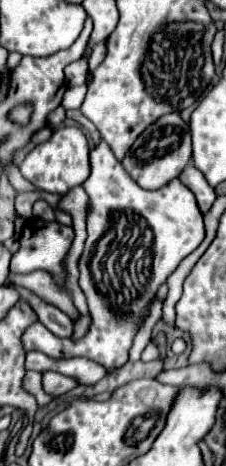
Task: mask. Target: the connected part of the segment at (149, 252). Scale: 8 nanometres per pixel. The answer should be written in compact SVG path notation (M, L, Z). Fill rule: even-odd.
M103 141L91 151L91 175L81 187L89 195L91 209L89 209L89 217L87 217L87 241L85 241L83 255L79 259L79 273L81 273L79 287L83 289L83 293L87 297L87 305L89 305L91 319L93 319L91 329L83 339L73 341L72 338L60 338L53 335L41 321L35 321L33 325L29 325L25 329L21 341L23 341L23 349L26 352L41 351L55 359L79 355L79 357L87 357L95 363L101 363L105 369L117 369L117 367L125 365L129 359L129 347L133 343L139 323L145 319L143 309L147 307L147 301L151 301L151 297L155 297L159 285L165 283L165 279L179 267L179 263L201 245L201 241L205 239L205 223L203 223L203 215L197 207L195 195L179 179L171 181L169 185L165 185L163 189L157 189L157 191L141 189L127 175L123 165L119 161L115 161L113 151Z

